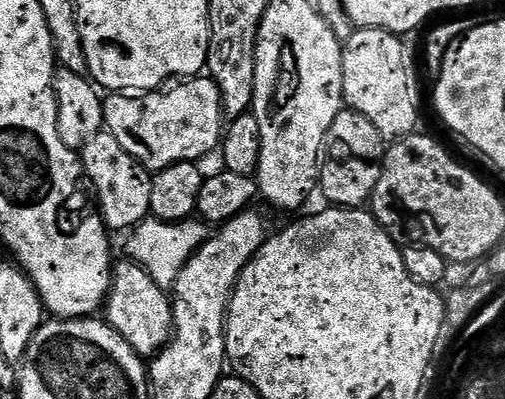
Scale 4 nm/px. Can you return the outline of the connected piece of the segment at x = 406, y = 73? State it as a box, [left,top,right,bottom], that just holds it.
[343,28,419,140]

